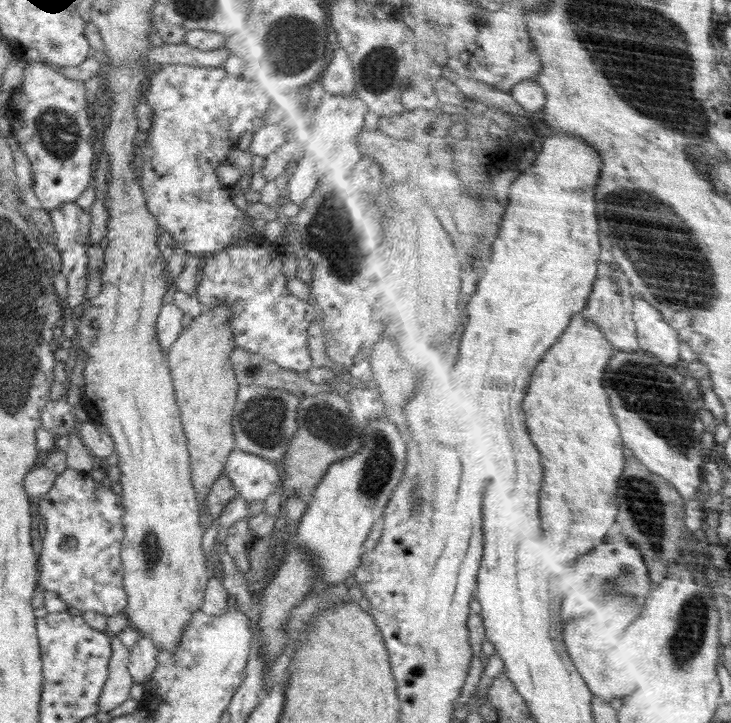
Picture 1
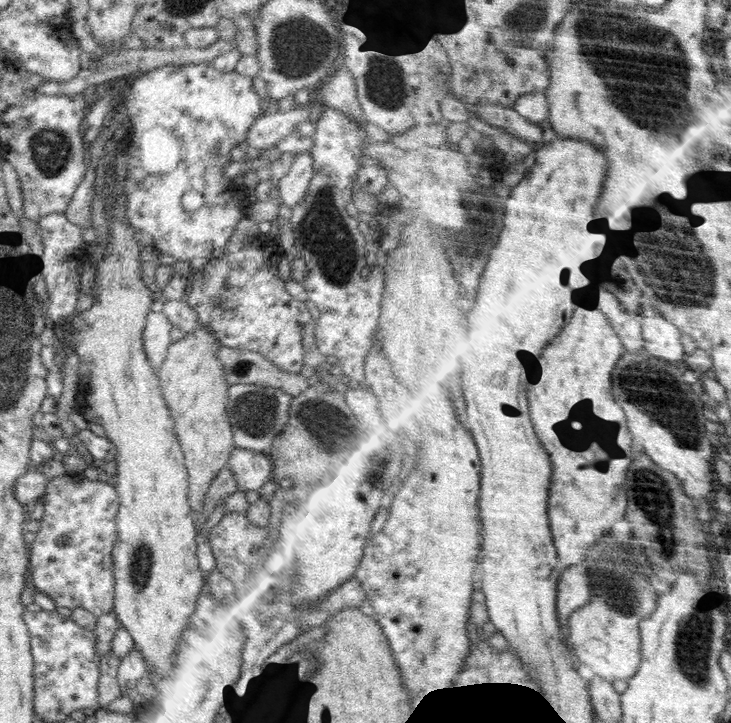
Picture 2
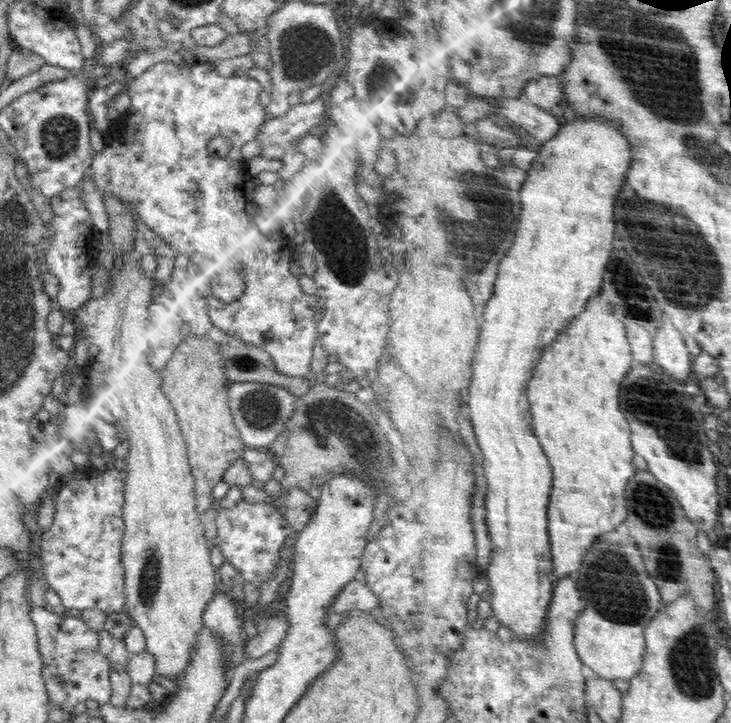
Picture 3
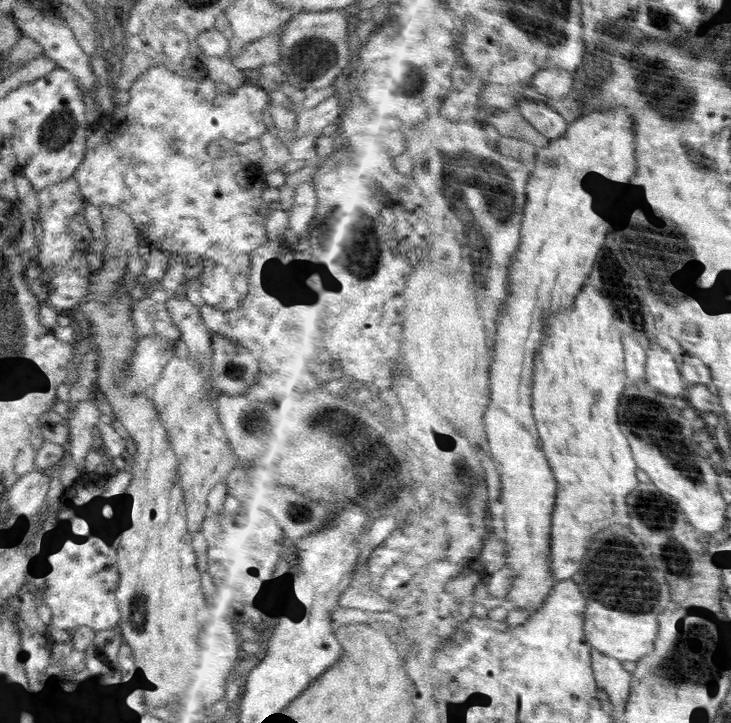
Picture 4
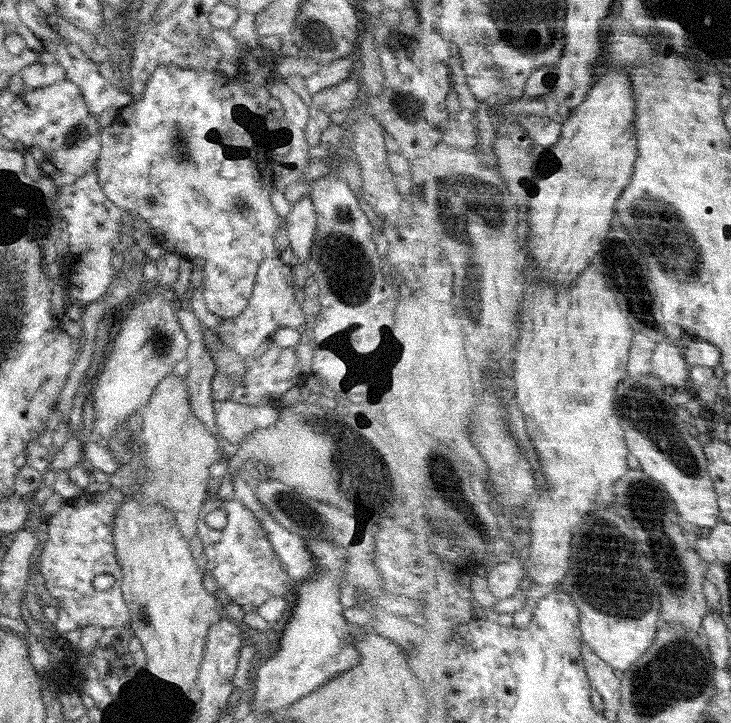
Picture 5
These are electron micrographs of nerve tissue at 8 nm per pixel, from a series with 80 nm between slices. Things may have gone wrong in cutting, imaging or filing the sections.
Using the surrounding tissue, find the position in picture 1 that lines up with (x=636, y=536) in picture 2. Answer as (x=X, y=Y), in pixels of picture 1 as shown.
(x=627, y=543)

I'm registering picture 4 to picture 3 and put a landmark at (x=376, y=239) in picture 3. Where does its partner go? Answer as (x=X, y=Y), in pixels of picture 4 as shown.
(x=385, y=227)

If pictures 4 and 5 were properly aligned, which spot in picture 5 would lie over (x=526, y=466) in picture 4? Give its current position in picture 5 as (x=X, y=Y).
(x=503, y=455)

